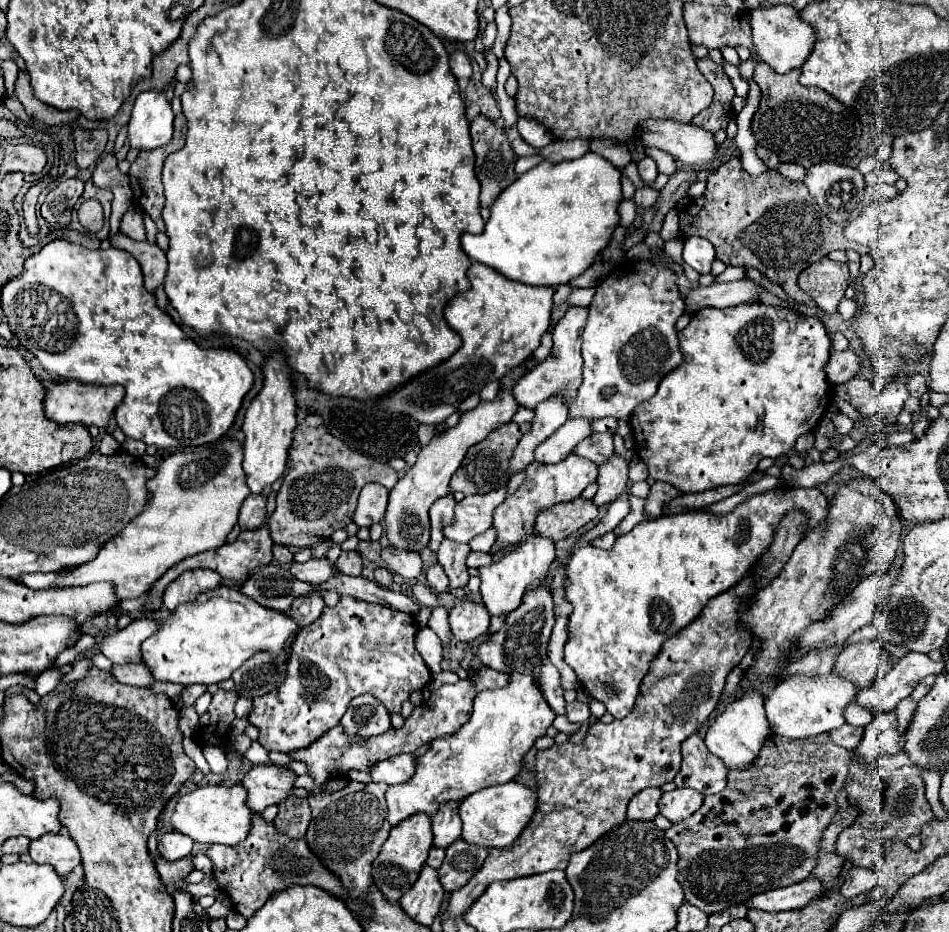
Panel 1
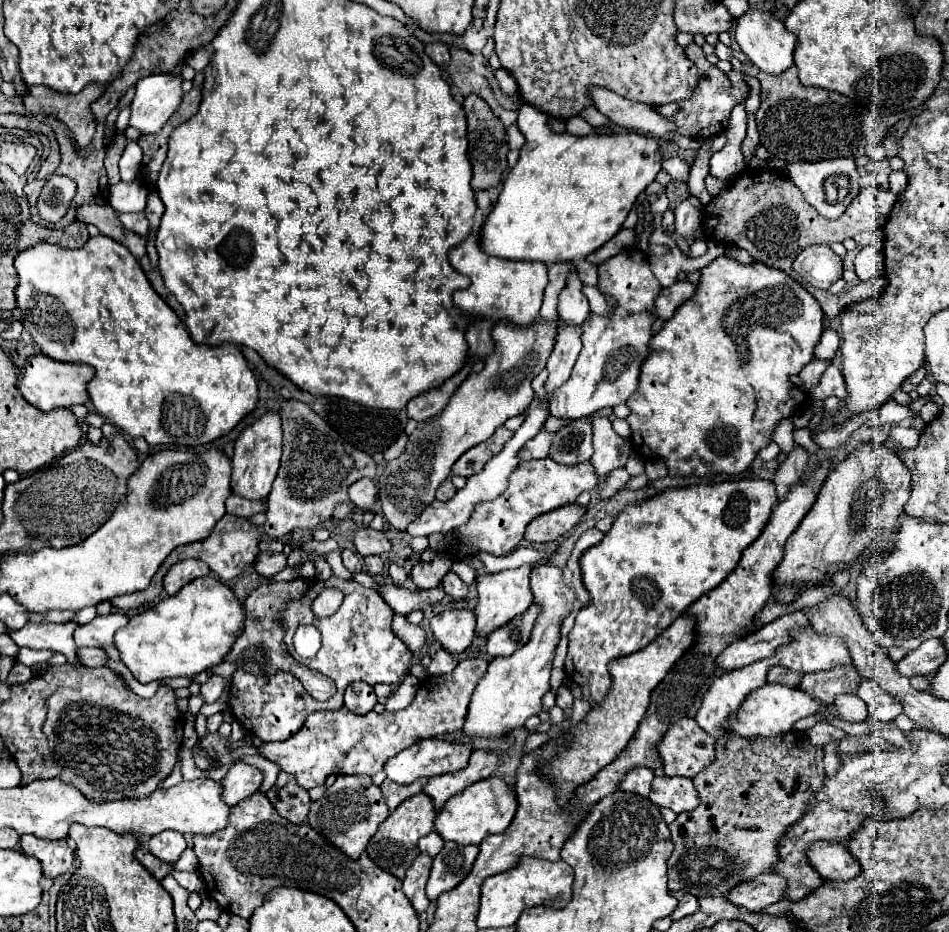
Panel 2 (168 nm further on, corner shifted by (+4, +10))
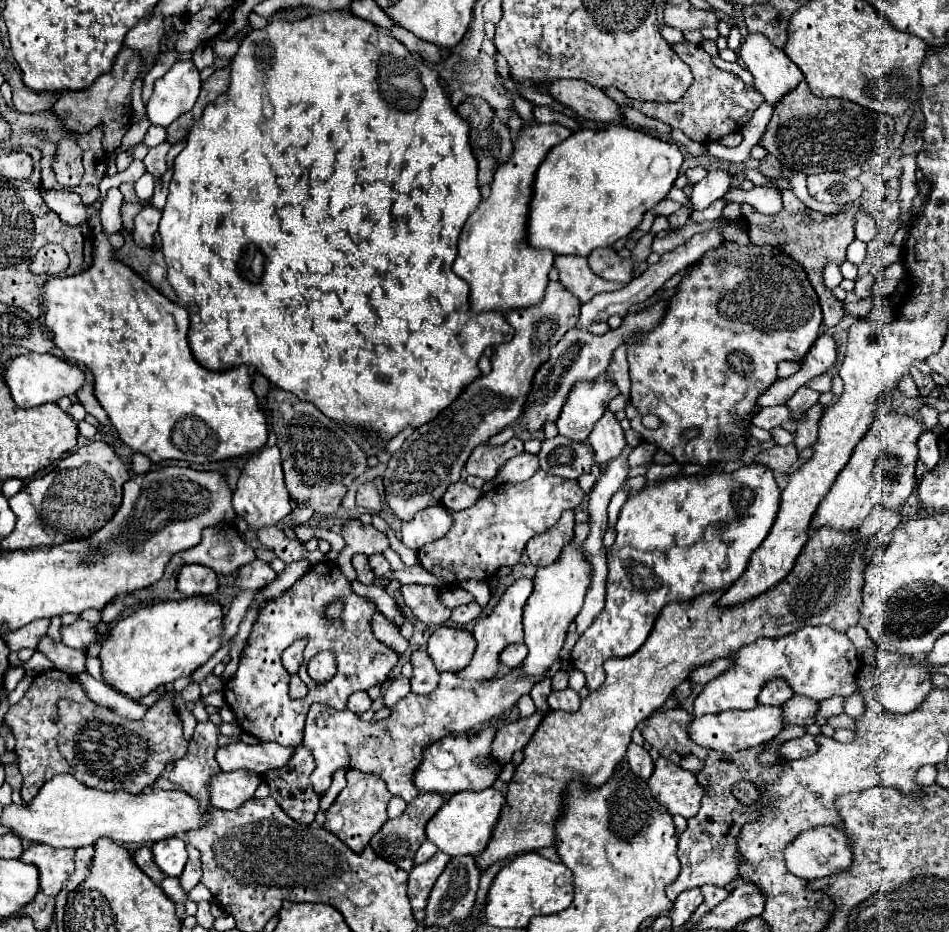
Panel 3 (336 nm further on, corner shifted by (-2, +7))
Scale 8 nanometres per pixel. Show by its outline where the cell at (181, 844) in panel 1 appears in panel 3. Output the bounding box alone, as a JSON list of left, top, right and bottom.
[153,839,187,877]

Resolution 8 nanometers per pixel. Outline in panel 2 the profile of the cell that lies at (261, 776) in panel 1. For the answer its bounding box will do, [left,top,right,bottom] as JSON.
[221,762,263,806]

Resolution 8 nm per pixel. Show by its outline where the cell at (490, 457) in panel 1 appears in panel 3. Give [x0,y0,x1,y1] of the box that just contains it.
[465,437,523,481]

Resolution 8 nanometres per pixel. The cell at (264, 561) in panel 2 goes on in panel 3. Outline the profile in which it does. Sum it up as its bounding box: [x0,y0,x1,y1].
[235,559,277,589]

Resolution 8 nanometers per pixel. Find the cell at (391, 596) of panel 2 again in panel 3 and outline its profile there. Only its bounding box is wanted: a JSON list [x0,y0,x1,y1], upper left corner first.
[439,587,473,609]

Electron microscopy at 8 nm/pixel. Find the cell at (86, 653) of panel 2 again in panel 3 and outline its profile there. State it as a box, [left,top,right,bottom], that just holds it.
[37,637,87,675]

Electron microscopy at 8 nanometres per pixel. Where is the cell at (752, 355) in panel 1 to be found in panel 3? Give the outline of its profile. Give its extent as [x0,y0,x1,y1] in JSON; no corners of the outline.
[627,243,823,465]

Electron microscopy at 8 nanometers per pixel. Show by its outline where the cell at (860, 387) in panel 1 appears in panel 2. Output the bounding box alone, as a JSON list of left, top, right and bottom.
[809,364,847,400]

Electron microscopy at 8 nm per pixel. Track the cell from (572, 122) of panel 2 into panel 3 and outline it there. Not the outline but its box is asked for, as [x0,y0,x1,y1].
[453,123,571,311]

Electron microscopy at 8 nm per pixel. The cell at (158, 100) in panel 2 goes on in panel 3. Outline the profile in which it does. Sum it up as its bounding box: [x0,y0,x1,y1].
[147,61,201,127]

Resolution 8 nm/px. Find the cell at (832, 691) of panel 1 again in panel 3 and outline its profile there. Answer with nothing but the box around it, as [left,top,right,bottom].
[689,705,785,753]

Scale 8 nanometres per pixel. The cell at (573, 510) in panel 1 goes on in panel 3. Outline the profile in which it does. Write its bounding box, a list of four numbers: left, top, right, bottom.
[525,511,575,567]

